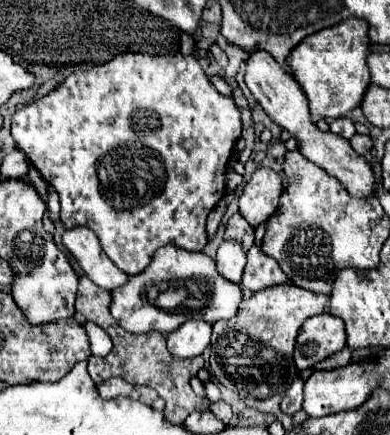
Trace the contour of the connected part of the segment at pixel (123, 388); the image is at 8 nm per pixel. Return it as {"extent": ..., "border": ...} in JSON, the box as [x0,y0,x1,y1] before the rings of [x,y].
{"extent":[99,377,133,399],"border":[[[111,377],[109,381],[103,381],[99,385],[99,395],[103,399],[111,399],[111,397],[119,397],[119,395],[129,395],[133,391],[131,383],[127,383],[125,379],[119,377]]]}

